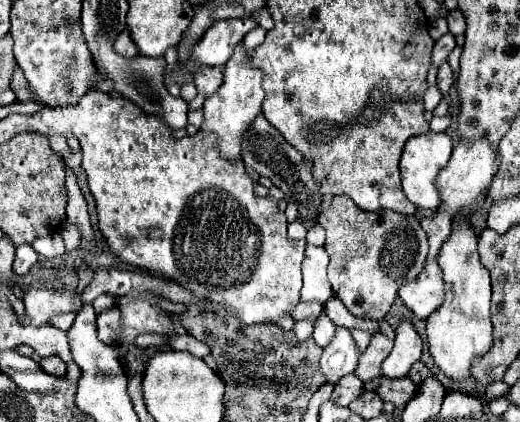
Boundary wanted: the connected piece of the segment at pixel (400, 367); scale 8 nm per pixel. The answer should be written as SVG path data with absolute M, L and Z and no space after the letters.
M403 321L397 327L393 351L381 363L381 375L389 377L389 379L407 377L411 365L421 359L421 349L423 349L423 341L421 341L419 333L413 329L413 325L409 321Z

